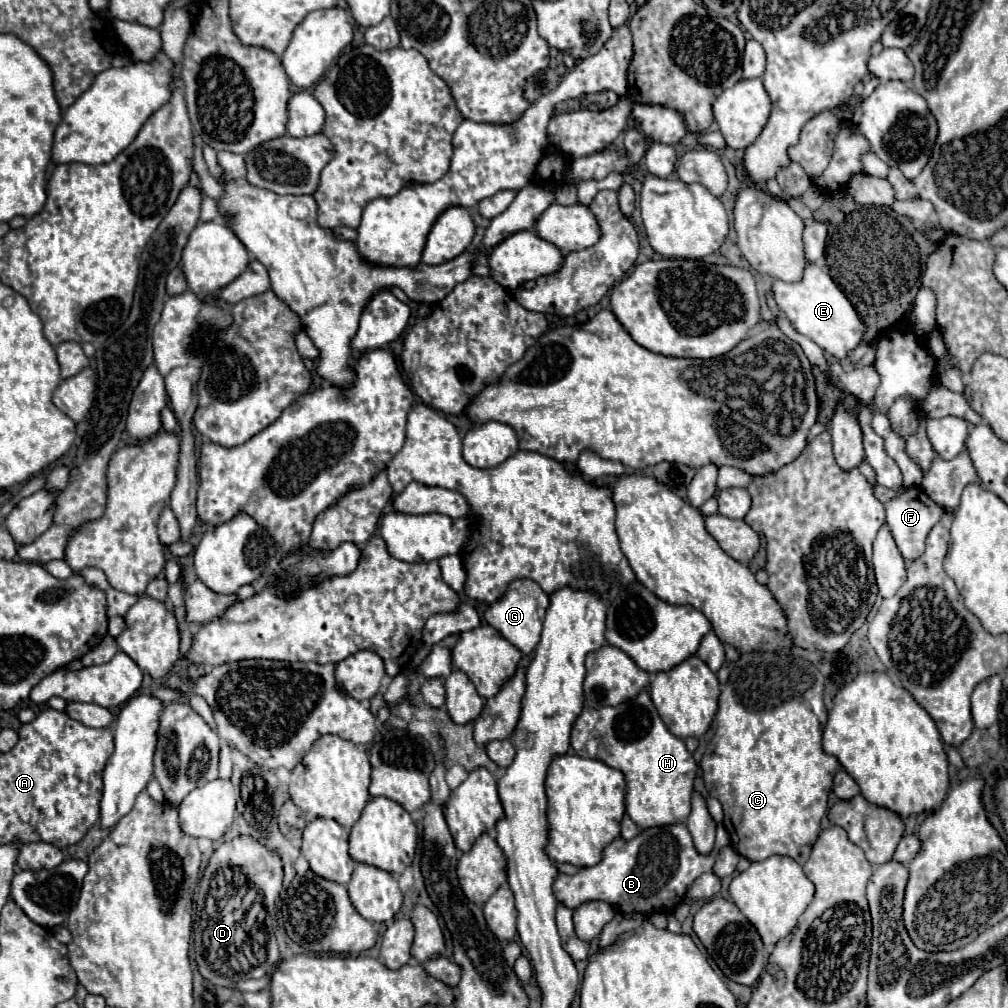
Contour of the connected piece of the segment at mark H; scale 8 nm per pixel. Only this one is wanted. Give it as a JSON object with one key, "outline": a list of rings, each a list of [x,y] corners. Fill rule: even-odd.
{"outline":[[[642,690],[636,698],[622,702],[620,706],[602,706],[602,708],[584,708],[572,726],[570,744],[576,754],[584,758],[600,760],[616,770],[620,770],[626,778],[626,812],[630,818],[642,828],[652,826],[666,826],[674,822],[684,822],[690,814],[690,800],[692,800],[692,786],[696,778],[696,762],[692,754],[686,750],[682,738],[676,738],[658,716],[656,706],[650,700],[650,694]]]}

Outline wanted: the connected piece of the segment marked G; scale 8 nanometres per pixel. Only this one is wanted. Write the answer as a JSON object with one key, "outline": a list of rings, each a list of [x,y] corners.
{"outline":[[[518,578],[508,584],[508,590],[502,598],[488,604],[484,610],[484,620],[496,628],[510,644],[514,644],[522,654],[532,654],[536,644],[540,642],[540,630],[544,622],[544,612],[548,608],[548,594],[532,580]]]}

